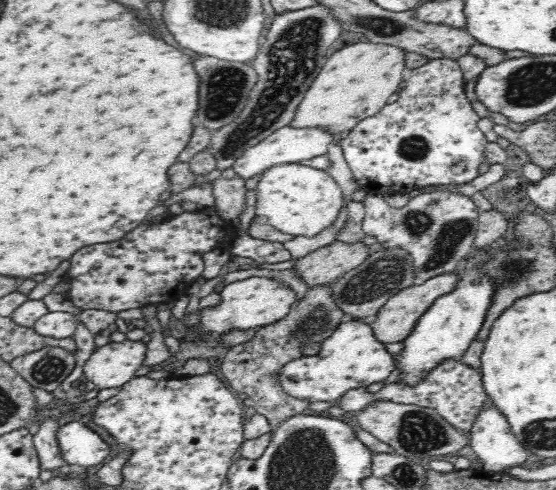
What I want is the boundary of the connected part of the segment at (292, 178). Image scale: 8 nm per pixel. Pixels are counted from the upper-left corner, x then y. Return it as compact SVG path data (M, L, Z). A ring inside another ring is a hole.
M286 163L267 168L256 184L255 216L264 216L274 228L292 236L316 236L330 228L342 206L343 190L324 170L299 163Z

